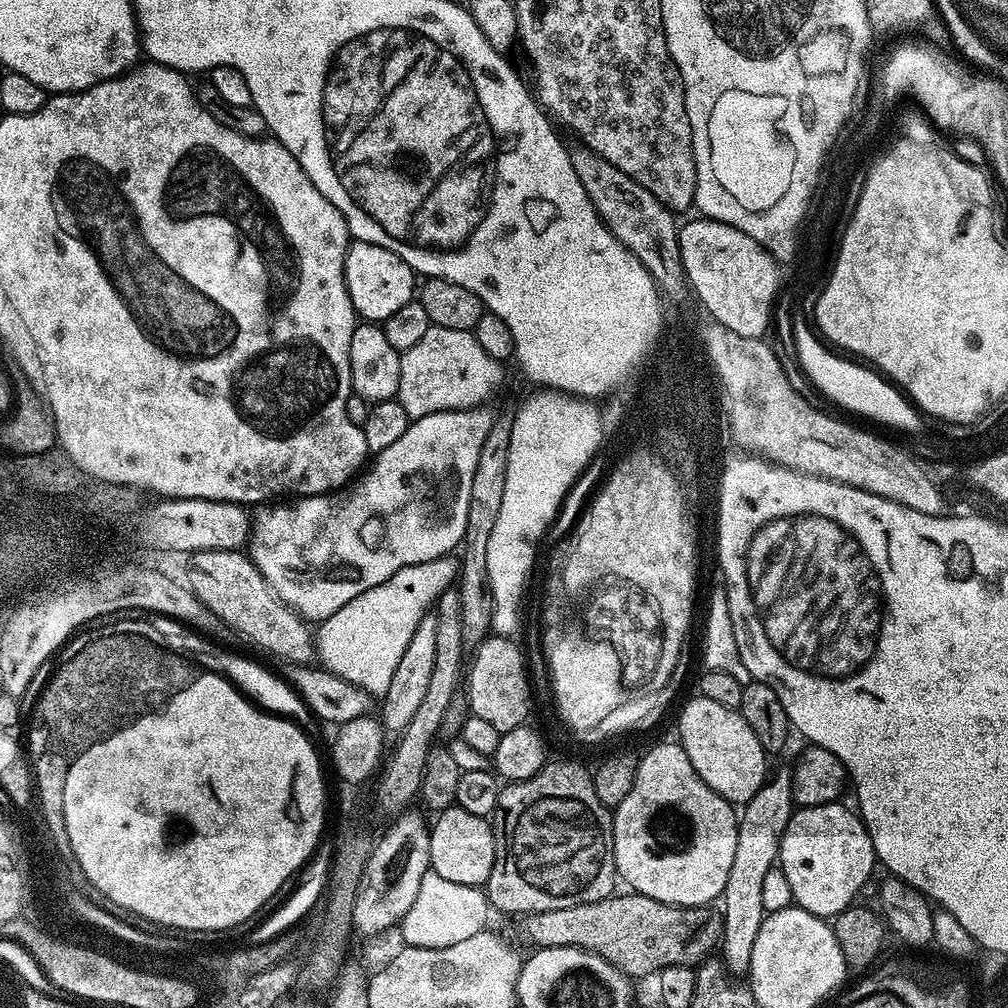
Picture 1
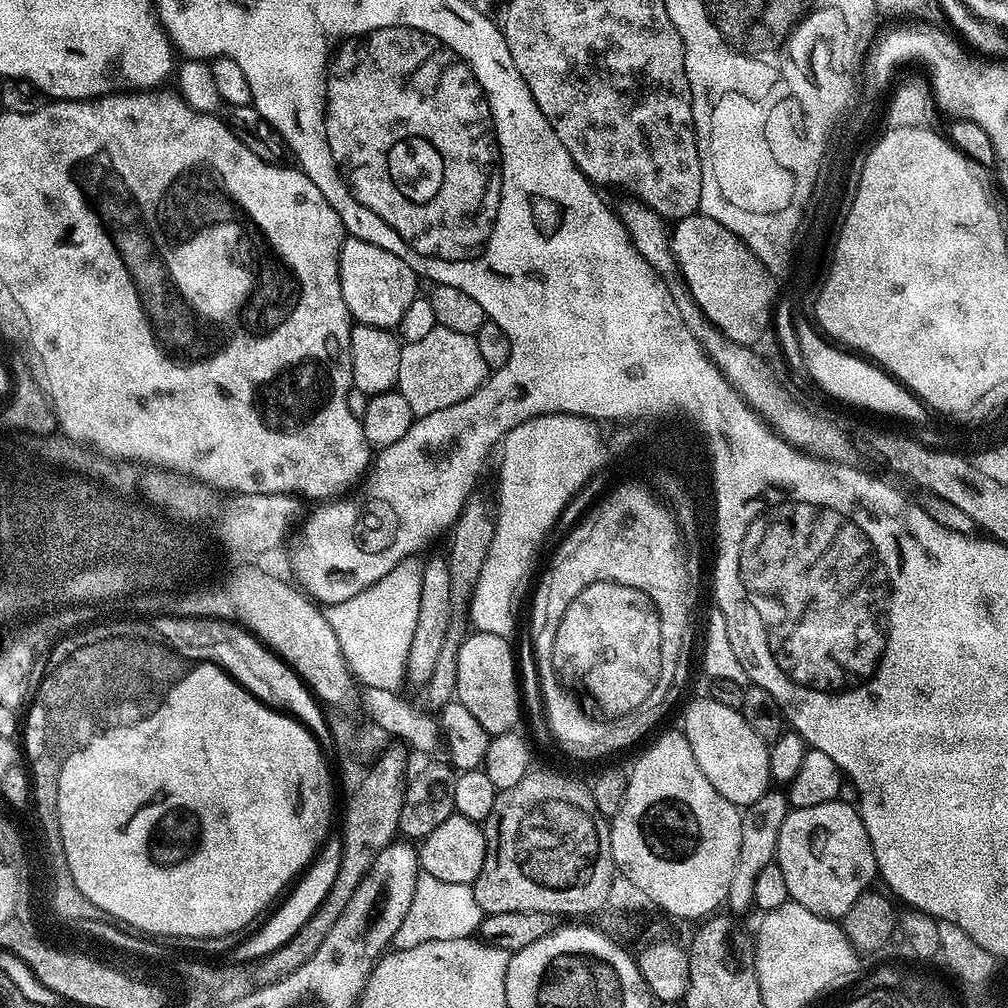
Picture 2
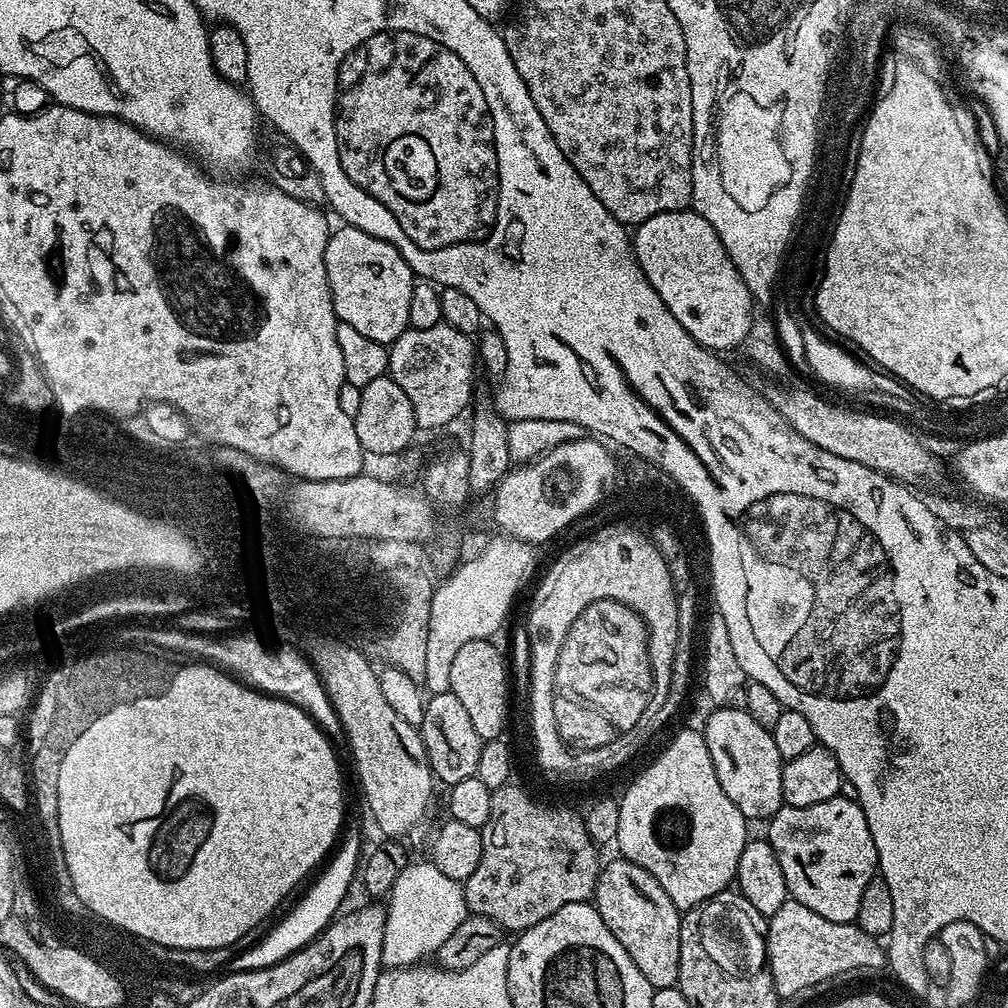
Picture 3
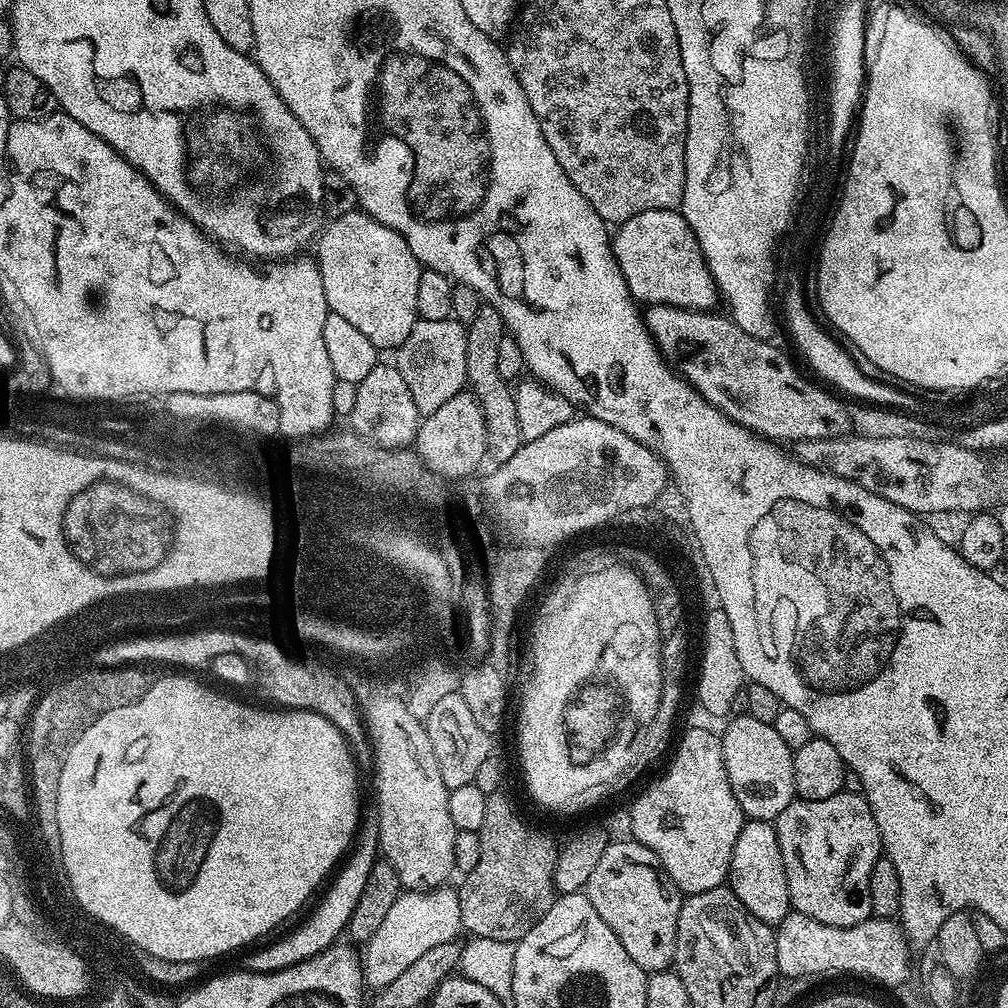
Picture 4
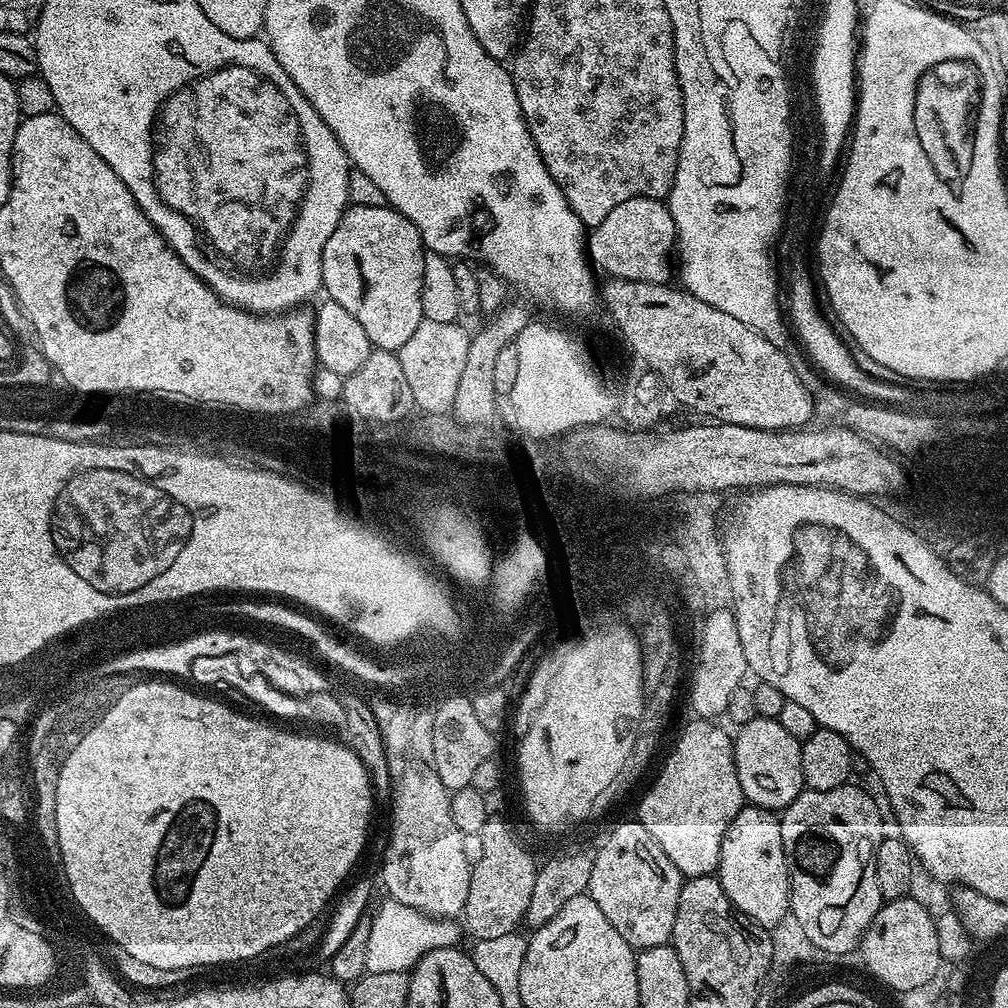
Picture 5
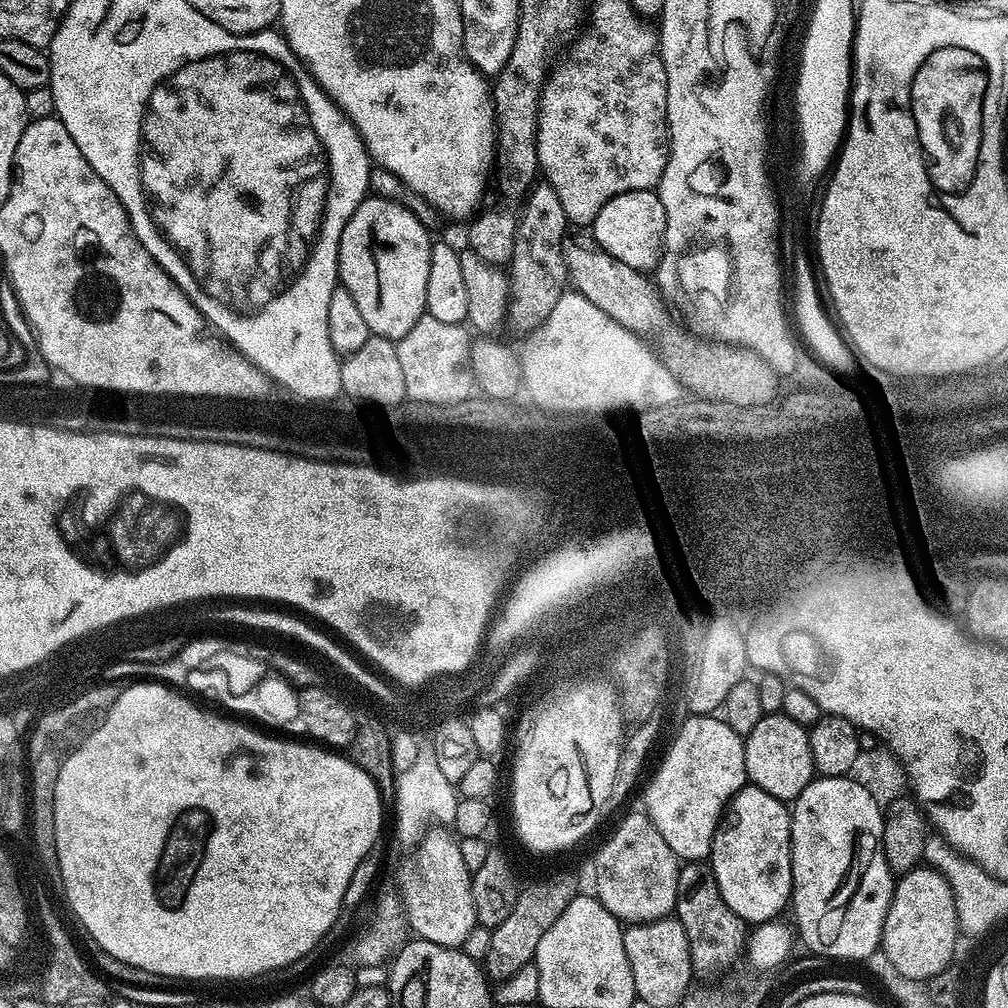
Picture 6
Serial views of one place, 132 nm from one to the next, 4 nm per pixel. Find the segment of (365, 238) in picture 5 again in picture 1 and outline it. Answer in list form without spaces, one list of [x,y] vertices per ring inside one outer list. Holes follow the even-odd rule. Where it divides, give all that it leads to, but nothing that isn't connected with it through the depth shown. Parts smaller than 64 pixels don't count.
[[[352,240],[348,245],[344,259],[344,281],[356,315],[364,322],[383,322],[390,318],[394,310],[411,302],[418,288],[417,273],[405,260],[398,258],[398,254],[361,240]]]

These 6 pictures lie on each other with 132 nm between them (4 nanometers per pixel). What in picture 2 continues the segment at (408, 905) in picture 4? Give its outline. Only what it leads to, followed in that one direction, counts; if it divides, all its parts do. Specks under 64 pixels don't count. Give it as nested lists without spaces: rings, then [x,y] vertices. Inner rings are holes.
[[[421,874],[416,877],[410,910],[406,910],[406,918],[402,918],[402,926],[398,926],[391,947],[410,950],[410,946],[422,946],[422,942],[454,938],[467,940],[479,929],[481,919],[478,898],[474,898],[474,890],[470,884],[442,882],[442,878]]]

